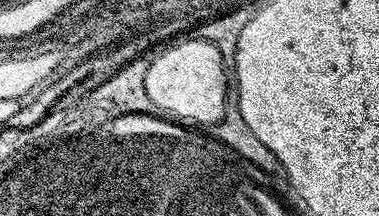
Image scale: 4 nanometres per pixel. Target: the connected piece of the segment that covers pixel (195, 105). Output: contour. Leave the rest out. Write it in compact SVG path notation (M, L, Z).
M208 38L178 39L154 55L146 74L146 92L158 113L177 122L220 125L231 100L231 72L225 69L222 45Z

